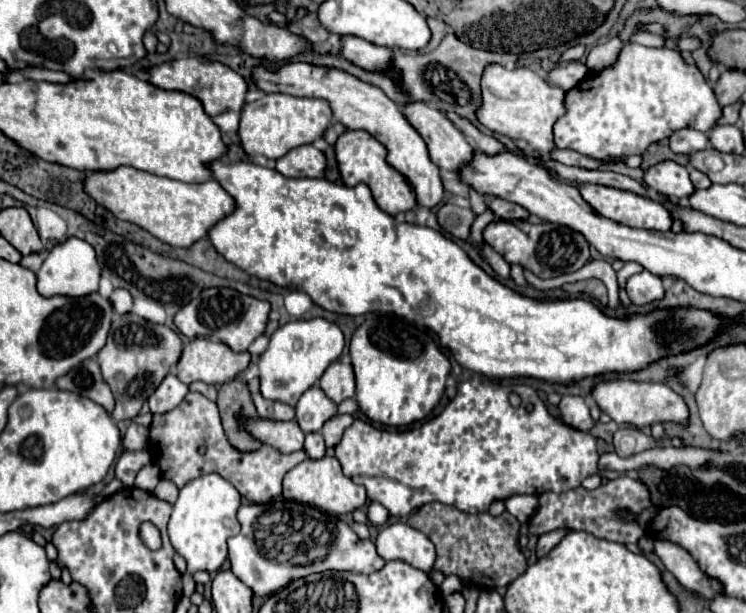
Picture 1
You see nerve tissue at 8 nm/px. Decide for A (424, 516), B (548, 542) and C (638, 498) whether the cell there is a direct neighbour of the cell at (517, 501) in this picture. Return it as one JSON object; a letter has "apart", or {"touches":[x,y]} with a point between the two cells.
{"A":{"touches":[514,516]},"B":"apart","C":{"touches":[534,511]}}

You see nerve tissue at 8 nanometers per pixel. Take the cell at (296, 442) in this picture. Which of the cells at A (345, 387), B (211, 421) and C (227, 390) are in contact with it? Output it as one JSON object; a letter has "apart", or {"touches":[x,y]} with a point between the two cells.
{"A":"apart","B":{"touches":[280,450]},"C":{"touches":[250,432]}}

